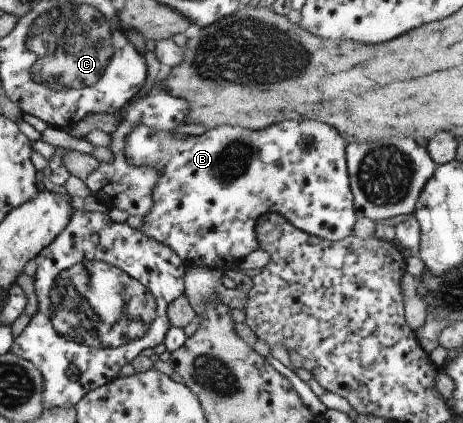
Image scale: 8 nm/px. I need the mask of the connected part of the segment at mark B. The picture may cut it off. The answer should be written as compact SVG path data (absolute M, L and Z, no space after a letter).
M286 120L279 124L271 125L267 128L244 128L241 124L221 125L217 128L210 128L201 136L188 136L182 134L172 135L168 130L156 130L150 126L136 126L130 130L128 138L126 138L126 158L130 160L130 164L134 166L152 166L160 172L160 180L156 186L154 194L154 208L143 220L141 231L148 238L158 240L166 246L170 246L181 258L187 266L208 266L209 268L220 269L222 272L226 270L237 270L240 262L258 251L261 247L258 241L257 224L262 216L270 213L277 213L284 216L286 220L290 220L296 228L310 235L320 236L324 240L337 242L345 240L348 236L353 235L354 228L357 227L357 205L354 204L353 189L350 186L349 161L347 160L347 150L349 138L342 135L332 125L324 124L316 120Z

